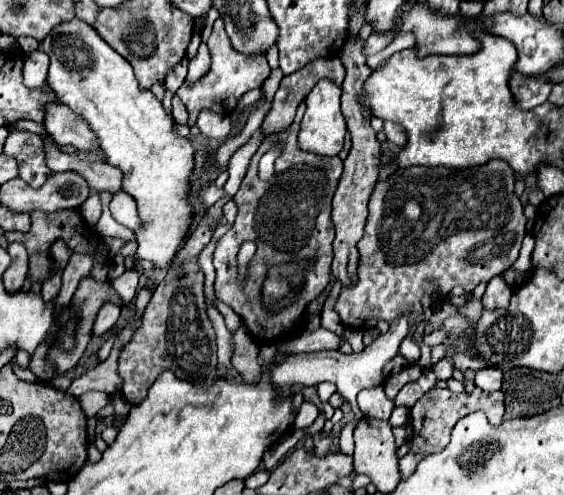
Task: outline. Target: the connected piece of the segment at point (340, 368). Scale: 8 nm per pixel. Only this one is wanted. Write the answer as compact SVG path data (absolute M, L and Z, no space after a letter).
M398 319L394 323L390 323L390 331L386 335L380 335L372 345L368 345L362 353L352 353L352 355L344 355L340 351L320 351L320 353L296 353L290 355L286 361L282 361L280 365L272 367L272 383L276 383L278 387L290 387L294 383L312 387L318 385L322 381L330 381L336 385L338 393L348 399L352 403L352 411L354 413L353 425L356 428L358 421L364 415L360 411L357 404L357 395L362 389L370 389L370 387L380 387L384 383L384 365L398 355L398 347L400 341L408 335L408 323L406 319Z

